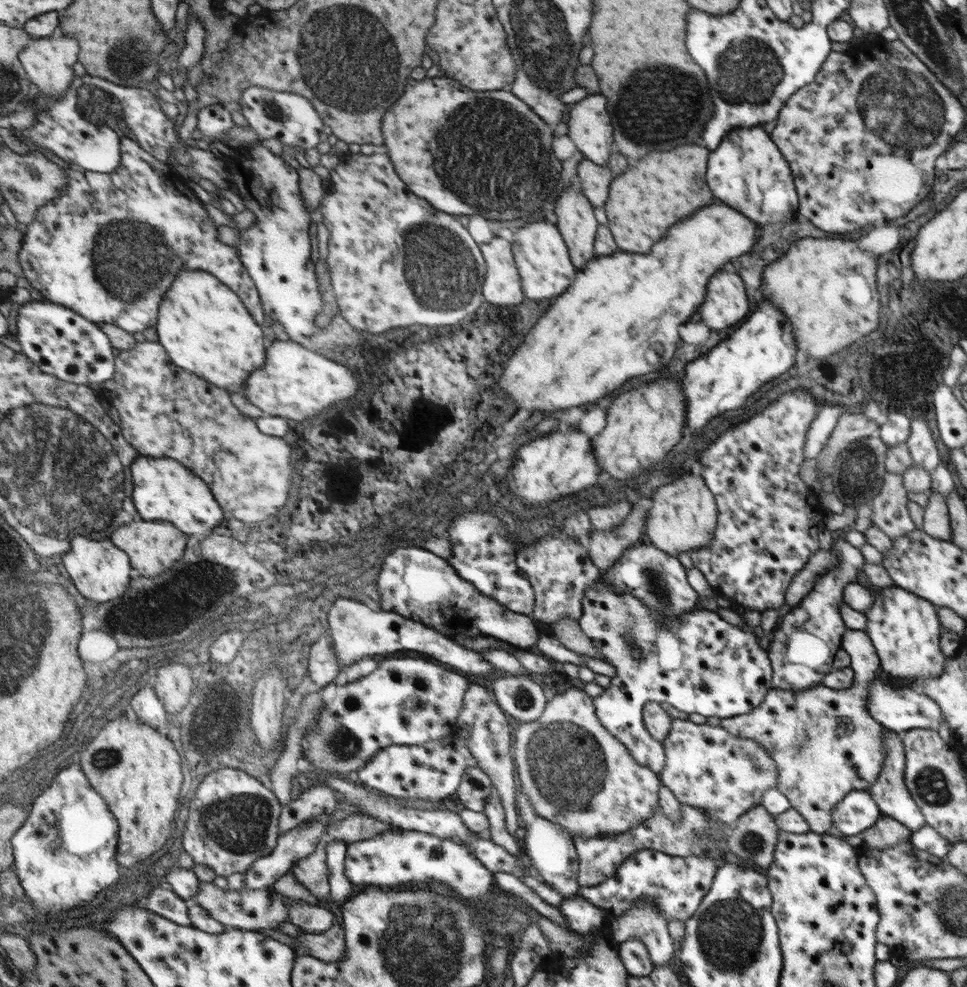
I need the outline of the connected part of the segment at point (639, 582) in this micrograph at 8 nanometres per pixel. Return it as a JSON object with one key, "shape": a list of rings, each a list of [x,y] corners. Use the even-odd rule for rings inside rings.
{"shape":[[[654,545],[633,546],[621,554],[621,558],[603,574],[603,584],[610,585],[619,596],[629,591],[653,612],[655,620],[665,628],[679,624],[683,616],[695,612],[697,594],[690,588],[683,566]]]}

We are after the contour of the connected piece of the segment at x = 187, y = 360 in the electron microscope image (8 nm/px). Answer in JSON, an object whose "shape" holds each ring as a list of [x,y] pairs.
{"shape":[[[183,272],[167,292],[156,326],[161,343],[174,364],[195,372],[229,392],[242,392],[253,370],[265,364],[263,330],[243,298],[210,272]]]}

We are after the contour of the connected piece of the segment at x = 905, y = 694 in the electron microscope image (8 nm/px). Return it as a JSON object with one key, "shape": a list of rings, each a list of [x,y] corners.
{"shape":[[[874,680],[874,684],[870,688],[869,708],[867,708],[873,718],[885,729],[895,731],[898,734],[914,728],[936,731],[939,720],[943,717],[938,704],[935,704],[935,701],[927,697],[926,694],[915,692],[909,687],[901,688],[901,686],[895,686],[891,683],[891,680]]]}

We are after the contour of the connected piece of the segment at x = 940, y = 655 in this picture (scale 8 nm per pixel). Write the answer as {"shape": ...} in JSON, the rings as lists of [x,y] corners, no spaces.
{"shape":[[[895,586],[883,587],[874,596],[871,608],[864,614],[867,619],[864,631],[874,643],[883,672],[902,683],[912,680],[912,683],[921,684],[923,680],[943,674],[946,656],[939,645],[941,629],[937,622],[937,608],[928,600]]]}

